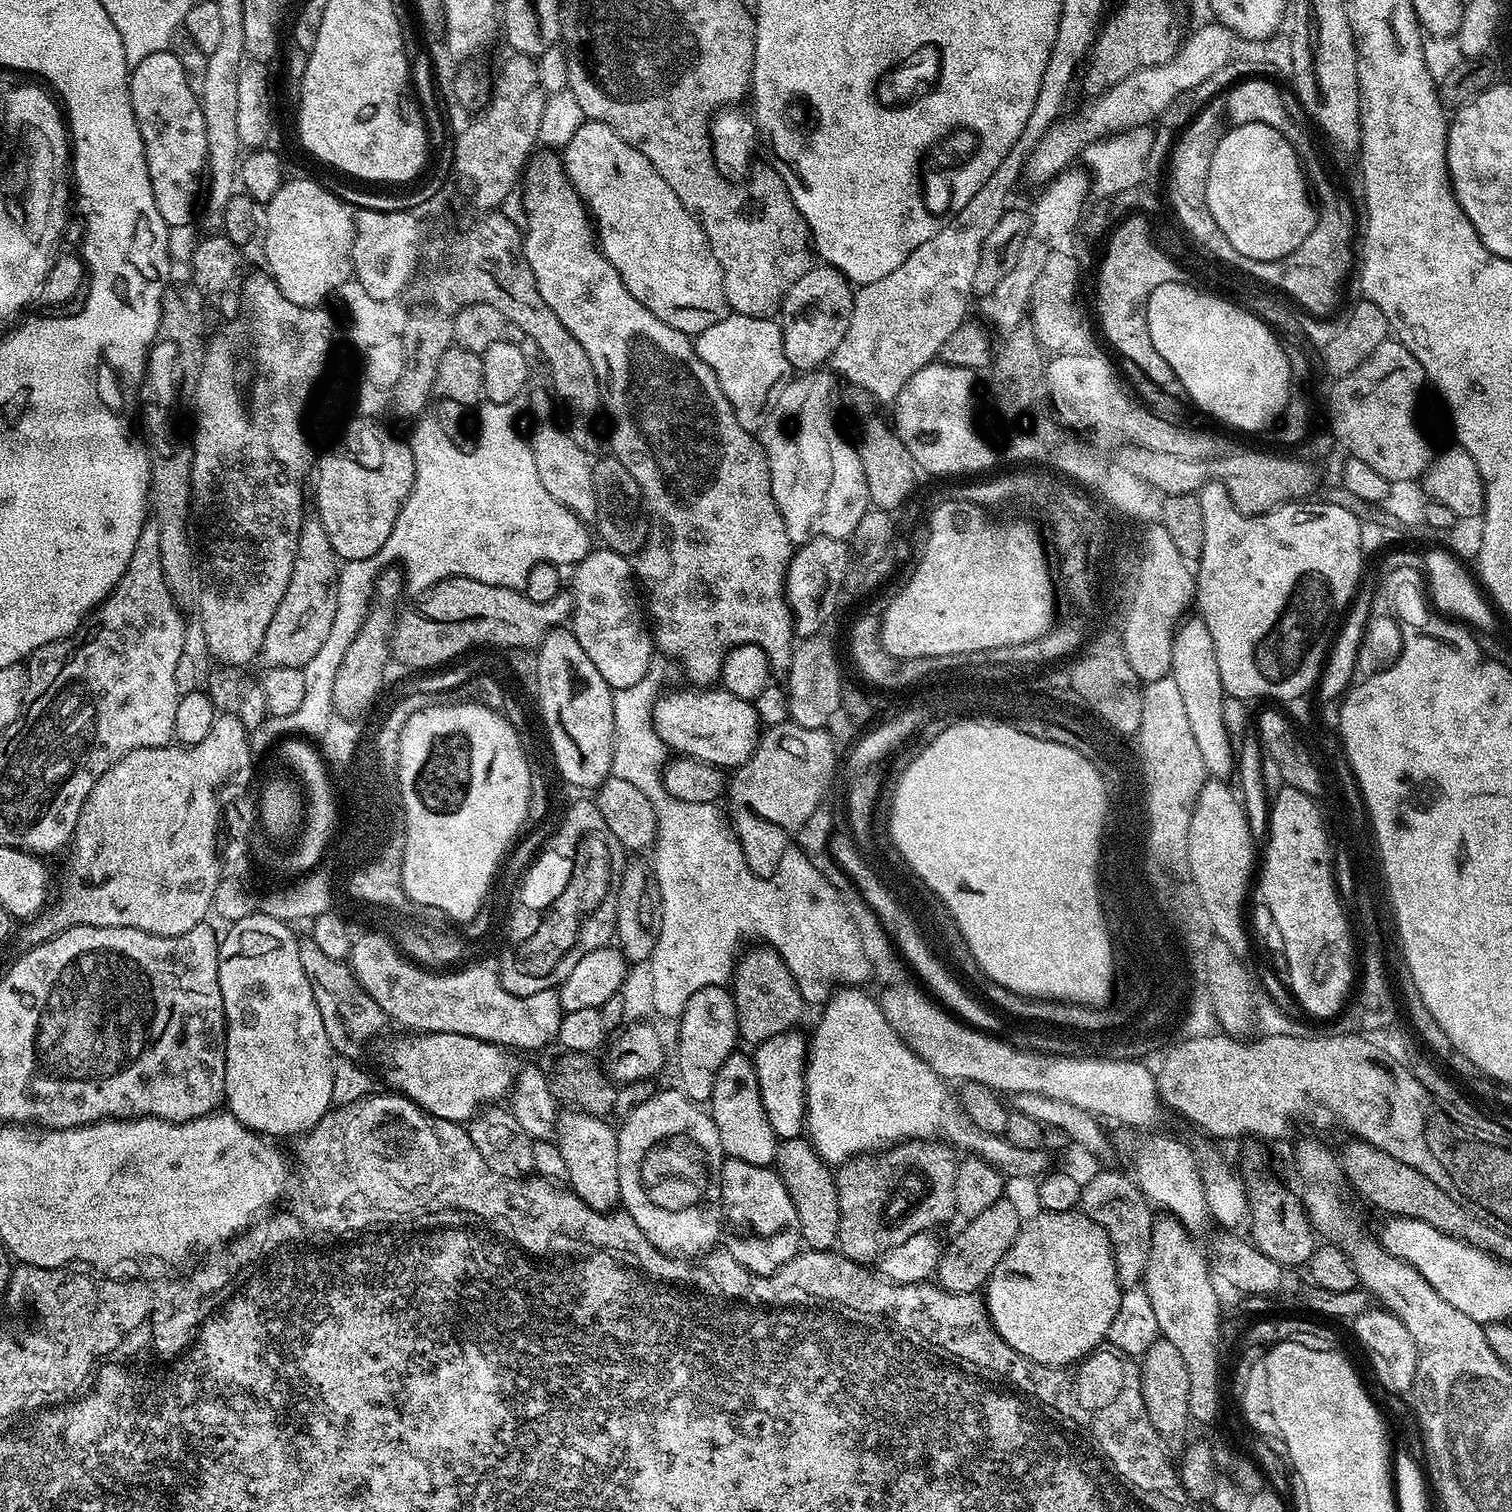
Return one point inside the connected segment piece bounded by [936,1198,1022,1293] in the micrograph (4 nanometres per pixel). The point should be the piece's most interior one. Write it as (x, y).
(965, 1264)

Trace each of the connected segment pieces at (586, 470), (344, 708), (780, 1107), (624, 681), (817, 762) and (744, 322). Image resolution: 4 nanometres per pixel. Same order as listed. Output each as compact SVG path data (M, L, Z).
M540 424L530 435L532 453L534 454L534 467L538 470L538 482L546 486L546 494L554 498L577 521L595 521L596 495L592 485L592 465L589 453L582 450L582 446L568 437L567 431L556 424Z
M389 566L377 578L374 599L364 616L362 626L354 642L346 646L346 654L342 654L342 662L336 667L332 706L339 715L355 717L363 708L370 707L372 699L379 694L380 687L384 684L388 660L390 664L390 637L395 633L398 615L396 599L405 595L405 592L406 581L399 567Z
M793 1030L790 1032L783 1032L781 1036L775 1036L774 1038L770 1038L766 1042L762 1042L761 1044L755 1045L754 1055L752 1056L752 1064L756 1068L756 1073L758 1074L758 1090L762 1094L762 1106L766 1110L766 1118L770 1122L770 1126L774 1130L774 1134L781 1141L794 1139L799 1137L801 1133L805 1131L806 1125L804 1123L804 1113L806 1112L806 1090L804 1089L804 1065L808 1062L808 1040L805 1037L799 1036L799 1031Z
M603 546L582 557L572 572L570 631L578 638L578 646L586 650L586 658L594 662L598 674L614 690L634 686L646 674L654 655L652 633L633 576L633 561Z
M791 722L767 729L756 743L756 752L751 760L735 769L727 781L726 812L730 817L730 827L736 833L744 860L755 876L767 878L774 874L796 831L803 826L806 818L810 818L810 814L814 814L816 808L825 803L824 795L828 787L833 787L838 772L838 758L836 760L836 748L826 733L824 728L803 728Z
M729 314L714 322L714 326L698 333L694 343L698 358L702 358L702 362L706 362L710 370L714 370L714 378L718 378L718 386L722 386L738 422L742 422L742 430L759 433L766 426L768 417L772 415L776 404L782 398L786 386L794 379L794 369L786 359L786 350L782 350L782 330L779 323L775 319L763 320Z

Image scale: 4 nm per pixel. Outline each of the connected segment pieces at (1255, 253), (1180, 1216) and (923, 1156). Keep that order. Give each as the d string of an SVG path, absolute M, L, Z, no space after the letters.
M1237 124L1225 131L1223 138L1218 142L1218 150L1214 150L1214 158L1210 162L1210 178L1206 178L1206 206L1210 210L1210 214L1214 214L1214 222L1218 222L1218 230L1222 230L1222 234L1226 234L1226 238L1230 238L1230 246L1234 246L1234 250L1238 250L1238 254L1246 254L1246 258L1251 260L1281 260L1283 256L1298 250L1298 246L1302 246L1306 242L1306 234L1310 234L1310 230L1316 224L1317 209L1314 207L1314 200L1310 195L1310 184L1306 179L1301 157L1285 136L1278 134L1278 130L1265 124Z
M1172 1136L1146 1137L1136 1148L1134 1179L1153 1209L1172 1216L1189 1234L1197 1234L1210 1224L1200 1165L1191 1145Z
M906 1140L902 1144L893 1144L891 1148L883 1149L879 1154L861 1154L835 1169L835 1181L837 1186L838 1210L840 1211L840 1235L838 1248L849 1260L857 1262L875 1261L883 1256L886 1250L890 1250L900 1243L906 1242L906 1238L914 1238L919 1232L932 1232L939 1224L944 1224L948 1219L956 1216L956 1199L954 1198L954 1186L956 1185L956 1165L958 1156L949 1145L934 1140Z

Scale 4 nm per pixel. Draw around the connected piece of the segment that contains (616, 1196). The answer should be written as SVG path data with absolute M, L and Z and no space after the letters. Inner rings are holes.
M564 1110L557 1115L554 1137L554 1143L562 1150L562 1159L566 1161L567 1187L582 1198L584 1204L601 1210L612 1210L620 1204L617 1129L611 1128L608 1122L585 1112Z

